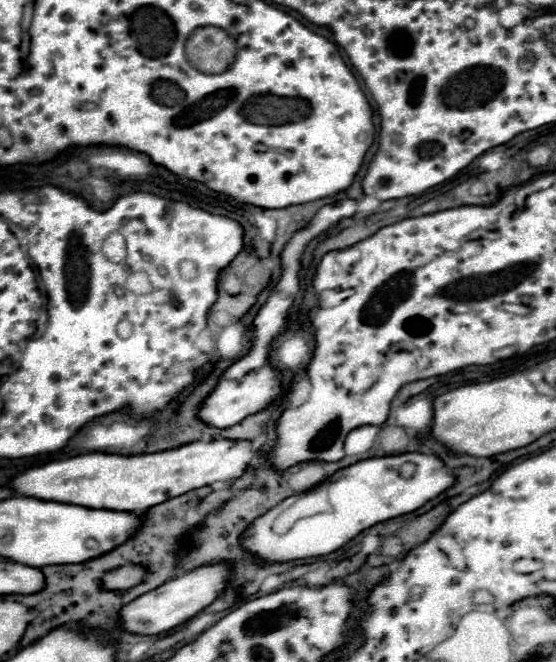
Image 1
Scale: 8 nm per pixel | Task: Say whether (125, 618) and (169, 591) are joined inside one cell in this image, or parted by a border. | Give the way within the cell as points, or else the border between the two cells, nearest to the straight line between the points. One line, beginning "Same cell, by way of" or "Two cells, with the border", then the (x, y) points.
Same cell, by way of (153, 612)

